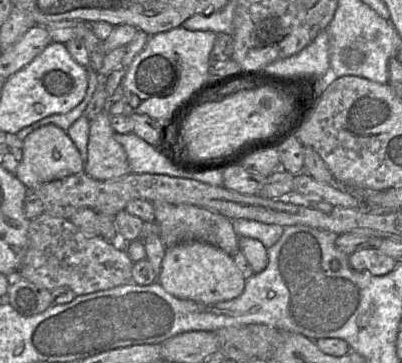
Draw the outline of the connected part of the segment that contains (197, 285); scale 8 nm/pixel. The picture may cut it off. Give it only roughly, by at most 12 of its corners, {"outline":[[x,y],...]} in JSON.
{"outline":[[205,242],[166,249],[157,282],[204,305],[228,301],[246,279]]}

